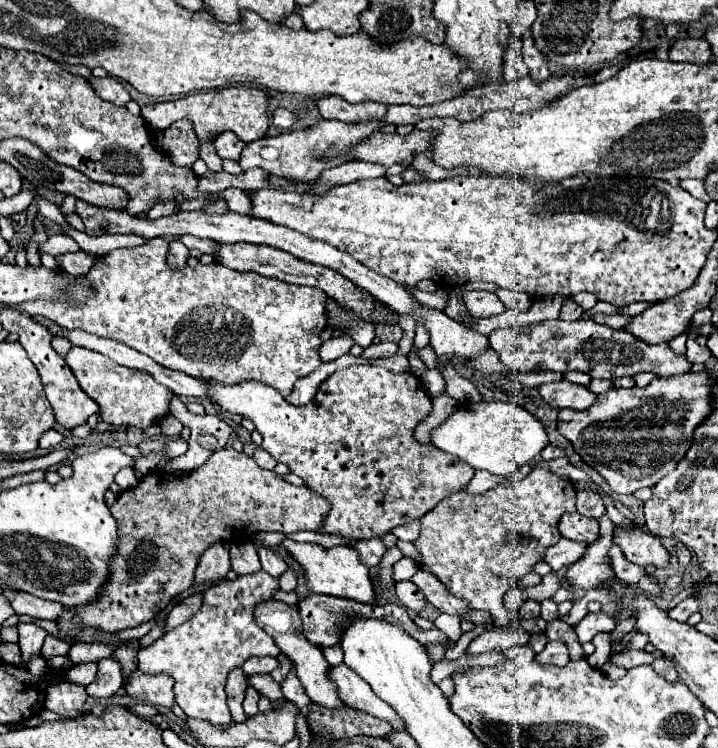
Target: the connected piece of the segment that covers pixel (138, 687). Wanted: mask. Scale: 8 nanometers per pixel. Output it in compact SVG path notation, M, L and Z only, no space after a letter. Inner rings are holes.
M136 670L134 678L124 688L132 698L136 698L144 704L172 708L174 706L172 686L174 686L174 680L168 674L148 676L148 674L142 674L140 670Z

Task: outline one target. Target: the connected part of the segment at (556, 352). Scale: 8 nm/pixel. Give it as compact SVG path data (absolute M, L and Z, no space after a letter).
M562 318L544 320L530 326L530 332L524 328L500 328L488 334L492 350L500 356L500 360L512 368L514 372L530 372L530 370L580 370L590 374L592 378L620 378L634 376L638 372L654 372L662 378L684 374L690 370L690 362L686 356L678 356L670 350L668 344L646 344L640 338L634 338L626 330L614 330L594 320L576 320L566 322Z

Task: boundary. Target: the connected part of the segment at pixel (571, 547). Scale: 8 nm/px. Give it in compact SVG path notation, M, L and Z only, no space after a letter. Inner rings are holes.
M560 538L558 544L554 544L554 546L544 550L542 560L546 564L550 564L552 570L562 570L570 562L574 562L574 558L578 558L578 554L582 554L584 546L588 546L588 544L586 542L572 542L572 540Z

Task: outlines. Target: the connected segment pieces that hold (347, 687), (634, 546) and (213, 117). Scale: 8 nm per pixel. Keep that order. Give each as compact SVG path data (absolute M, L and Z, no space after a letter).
M346 664L334 666L332 670L334 670L334 682L338 682L338 694L346 702L346 706L390 722L394 732L400 730L406 732L404 720L396 714L396 710L390 704L382 702L382 698L378 698L374 690L370 690L366 680L358 678L358 674L354 674L354 670L350 670Z
M616 528L614 530L614 544L618 544L622 548L622 552L626 554L626 558L634 564L640 564L640 566L656 566L656 568L670 568L670 554L668 550L662 546L662 542L640 530L640 528L628 528L628 530L622 530L622 528Z
M228 86L220 90L200 92L192 94L188 98L172 100L172 102L160 102L160 104L146 104L142 106L142 118L156 130L170 128L176 120L190 120L194 124L194 134L200 144L210 142L220 132L234 132L242 142L254 142L258 138L264 138L268 130L268 114L266 114L268 98L260 88L252 86Z

